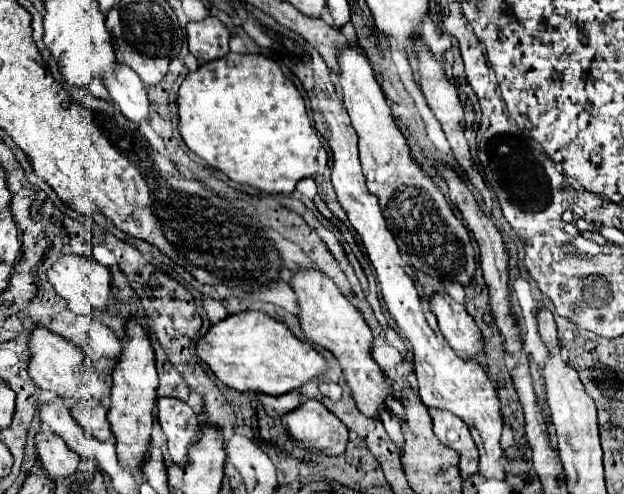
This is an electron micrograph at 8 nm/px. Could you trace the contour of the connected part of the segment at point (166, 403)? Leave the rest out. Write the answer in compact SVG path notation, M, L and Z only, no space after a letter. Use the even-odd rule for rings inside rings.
M158 398L158 422L168 440L168 456L176 466L188 466L188 450L200 440L198 414L178 398Z

